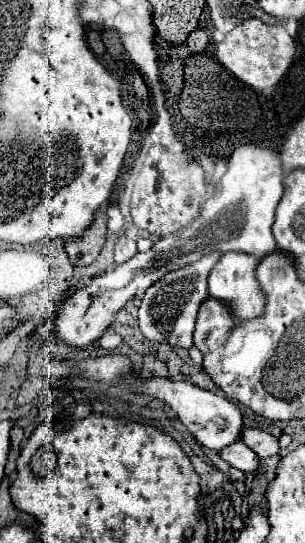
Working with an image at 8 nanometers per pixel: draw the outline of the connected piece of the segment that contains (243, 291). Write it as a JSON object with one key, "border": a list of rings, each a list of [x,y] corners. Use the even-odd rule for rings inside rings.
{"border":[[[228,252],[228,254],[222,254],[222,258],[218,260],[218,264],[212,268],[208,276],[210,296],[224,302],[230,308],[230,314],[232,318],[236,318],[236,322],[246,322],[246,320],[252,320],[264,314],[266,294],[260,282],[256,280],[258,264],[260,264],[258,256],[244,254],[244,252]]]}

